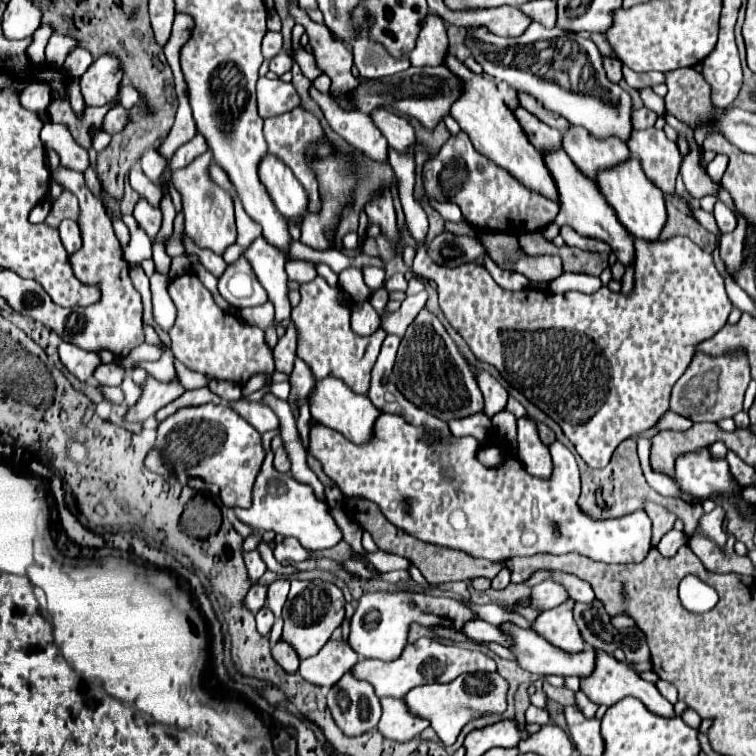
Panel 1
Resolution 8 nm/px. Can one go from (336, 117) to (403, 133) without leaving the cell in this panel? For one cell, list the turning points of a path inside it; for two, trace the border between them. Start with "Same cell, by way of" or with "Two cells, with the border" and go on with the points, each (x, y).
Two cells, with the border (369, 115), (370, 121), (373, 121), (373, 124), (379, 129), (379, 132), (381, 132), (381, 134), (386, 138), (386, 141), (388, 142), (388, 147)

